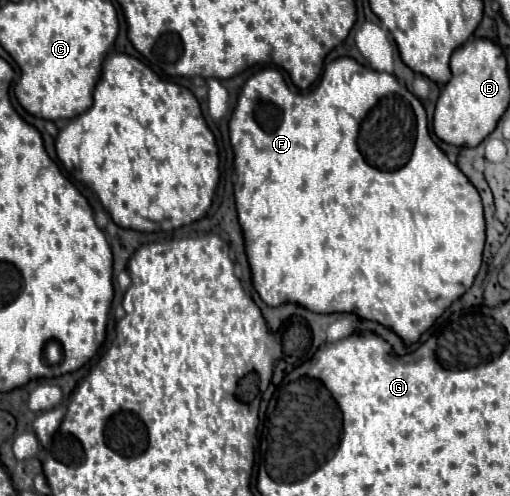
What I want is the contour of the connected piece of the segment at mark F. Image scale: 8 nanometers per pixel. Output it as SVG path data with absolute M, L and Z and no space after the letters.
M340 57L324 69L316 89L312 87L310 91L296 93L286 85L278 69L264 69L244 83L240 99L232 111L228 131L230 145L234 149L234 171L238 175L234 185L234 201L244 233L244 249L252 273L252 285L268 307L296 303L312 313L354 313L362 319L390 327L406 345L412 345L456 299L472 287L482 265L484 249L484 213L480 195L462 175L462 171L450 163L430 139L422 103L406 87L402 87L394 75L378 73L356 63L354 59Z

